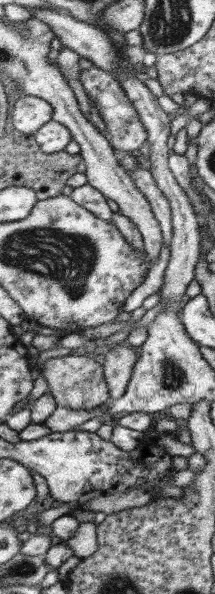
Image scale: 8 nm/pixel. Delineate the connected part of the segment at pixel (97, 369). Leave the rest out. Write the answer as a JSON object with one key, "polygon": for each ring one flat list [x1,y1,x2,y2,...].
{"polygon":[[69,354,62,357,51,357,44,361,43,375,48,383,48,392,55,396,58,405,70,414,74,410,91,410,110,401,110,388,104,374,104,364,88,357]]}

